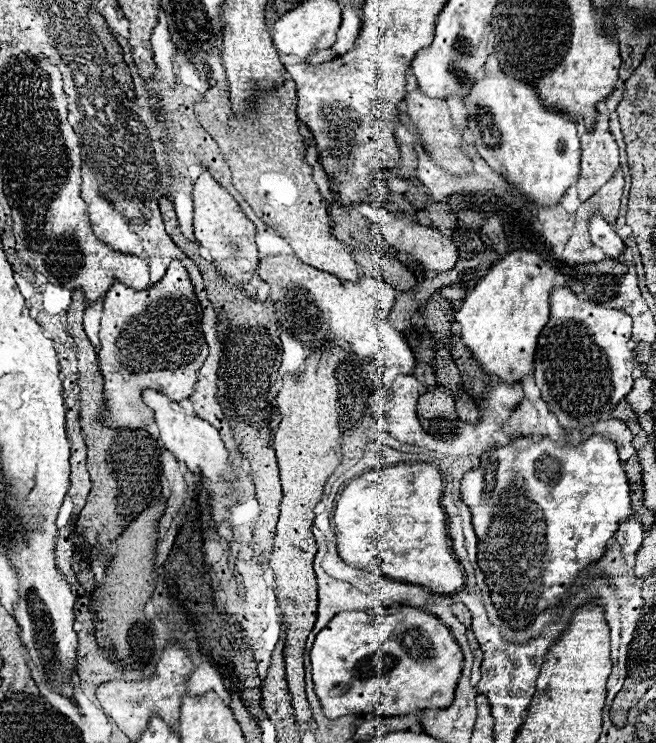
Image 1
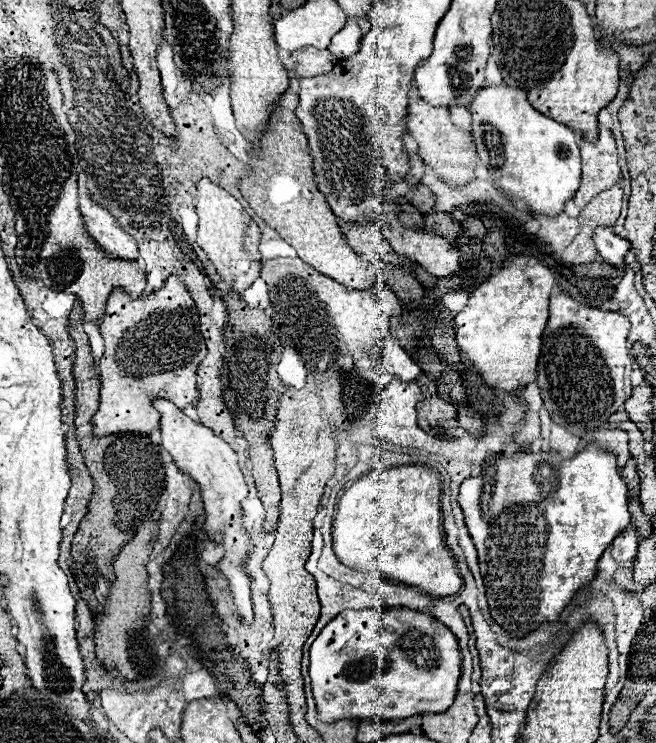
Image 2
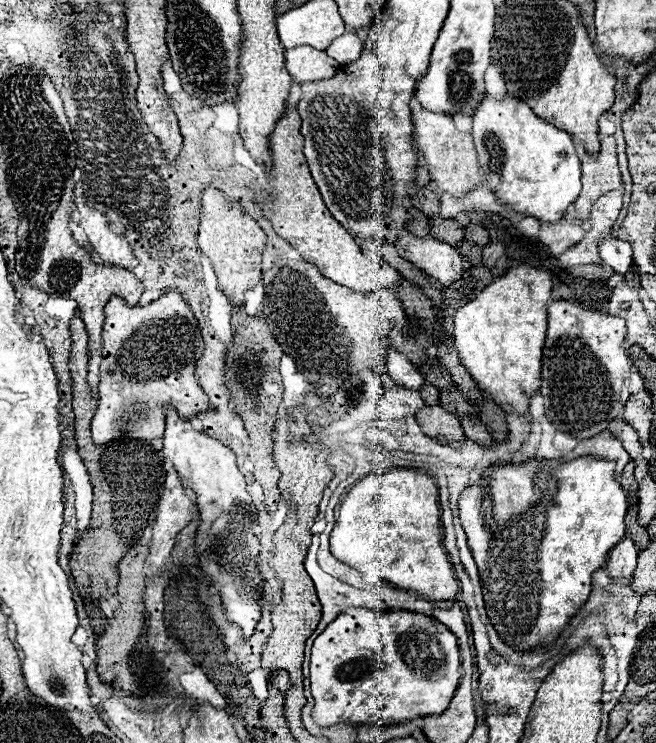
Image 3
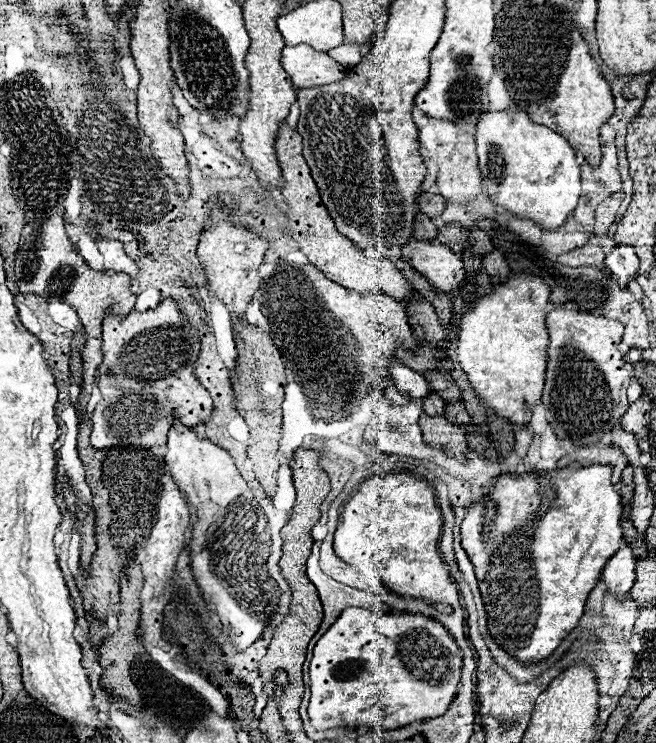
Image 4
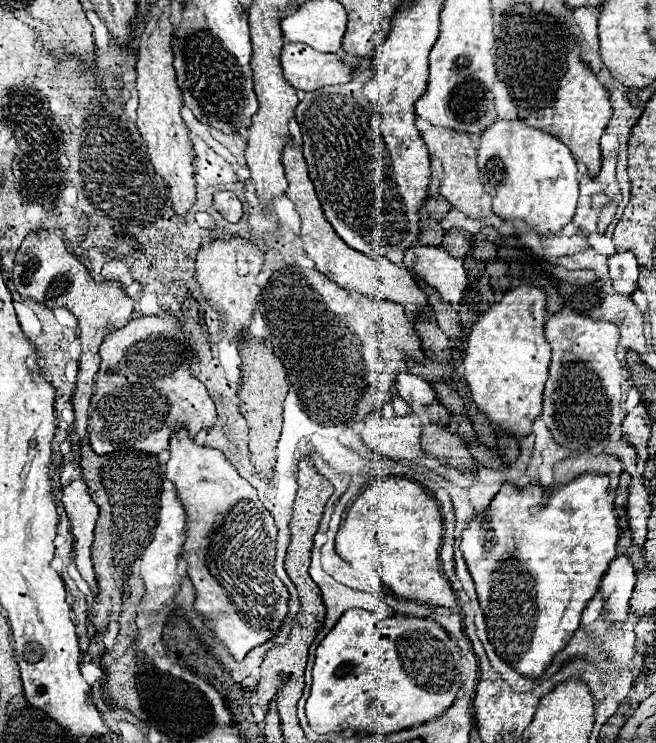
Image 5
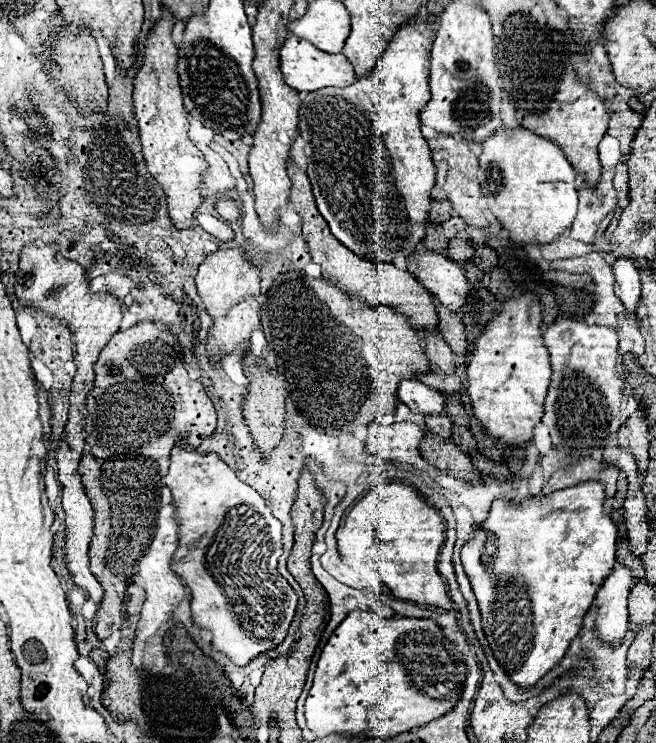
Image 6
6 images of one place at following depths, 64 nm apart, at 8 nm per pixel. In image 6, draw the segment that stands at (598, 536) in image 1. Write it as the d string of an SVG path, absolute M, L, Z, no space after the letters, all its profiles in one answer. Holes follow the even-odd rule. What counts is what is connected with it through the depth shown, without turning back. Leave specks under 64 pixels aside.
M588 480L588 482L580 482L576 486L570 486L570 488L562 488L562 490L556 490L548 496L532 496L532 498L526 498L524 502L516 504L516 502L508 502L504 498L498 498L492 502L492 508L488 512L488 518L474 530L472 538L464 544L462 548L462 564L464 564L464 570L472 582L472 588L474 588L474 594L478 598L478 608L480 608L480 614L482 614L482 626L484 626L484 632L486 632L486 638L490 642L490 648L494 652L494 658L498 660L498 664L512 676L512 680L520 686L520 688L532 688L544 674L548 674L558 662L560 658L564 656L564 652L568 650L570 642L576 638L576 634L580 632L580 626L582 626L582 618L584 614L588 612L600 584L604 582L604 578L610 574L614 562L616 562L616 538L618 538L618 530L610 518L610 514L606 514L604 510L604 502L606 502L606 496L604 496L604 482L596 482L596 480Z

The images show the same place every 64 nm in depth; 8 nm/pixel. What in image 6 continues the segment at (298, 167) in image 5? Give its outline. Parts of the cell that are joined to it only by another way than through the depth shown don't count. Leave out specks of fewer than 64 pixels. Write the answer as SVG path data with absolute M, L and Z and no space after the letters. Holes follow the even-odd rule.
M292 158L288 160L288 178L292 180L290 202L294 204L296 212L302 216L302 236L306 238L312 262L320 264L320 268L322 268L322 278L330 280L332 284L342 288L346 294L360 296L368 304L394 304L394 308L400 308L404 312L404 316L408 316L408 322L416 330L438 330L438 316L436 316L436 306L432 302L432 294L428 294L426 288L408 270L400 270L388 262L376 264L376 262L364 260L362 256L356 256L344 244L340 244L332 236L326 220L320 216L320 212L316 208L310 180L294 164Z

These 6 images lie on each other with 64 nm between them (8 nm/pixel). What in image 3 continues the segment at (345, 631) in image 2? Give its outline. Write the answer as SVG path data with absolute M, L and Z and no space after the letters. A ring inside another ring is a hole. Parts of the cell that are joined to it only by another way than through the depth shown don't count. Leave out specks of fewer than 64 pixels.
M348 608L338 614L338 618L314 640L310 656L310 680L314 698L312 718L320 726L334 726L340 722L366 724L372 720L380 720L384 724L402 724L404 720L414 720L418 716L436 716L436 712L444 712L444 708L448 708L458 688L458 642L448 626L426 614L410 610L376 612L370 608Z

